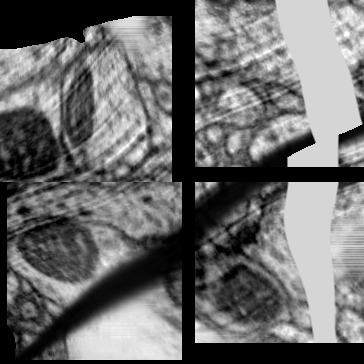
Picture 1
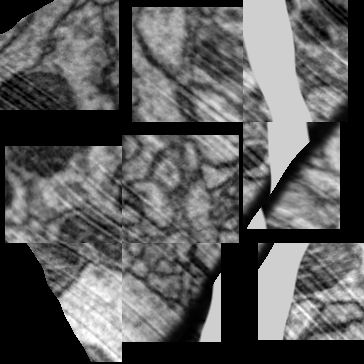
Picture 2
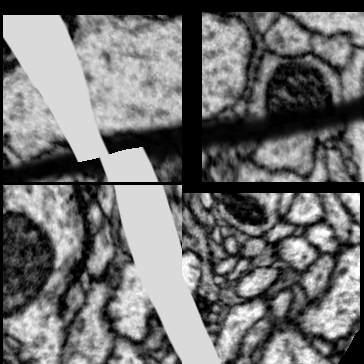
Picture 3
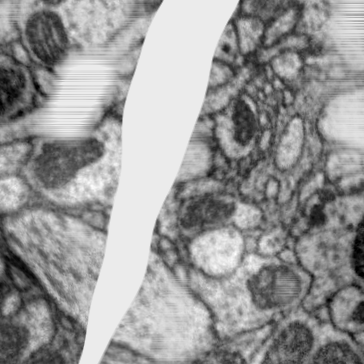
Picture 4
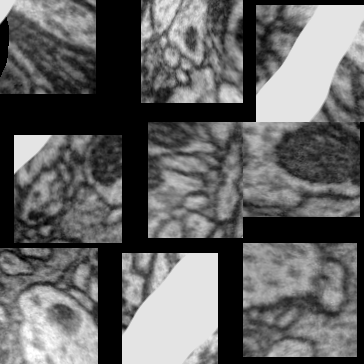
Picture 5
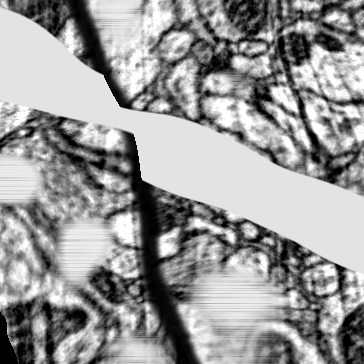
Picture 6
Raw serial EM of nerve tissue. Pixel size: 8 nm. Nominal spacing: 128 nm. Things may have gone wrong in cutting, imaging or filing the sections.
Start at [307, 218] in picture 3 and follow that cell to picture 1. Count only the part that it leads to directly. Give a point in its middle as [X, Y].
[162, 132]

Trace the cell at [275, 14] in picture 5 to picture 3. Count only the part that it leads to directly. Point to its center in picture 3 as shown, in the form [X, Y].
[283, 36]

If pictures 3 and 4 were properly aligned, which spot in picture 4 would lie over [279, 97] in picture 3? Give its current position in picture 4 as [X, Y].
[49, 187]

